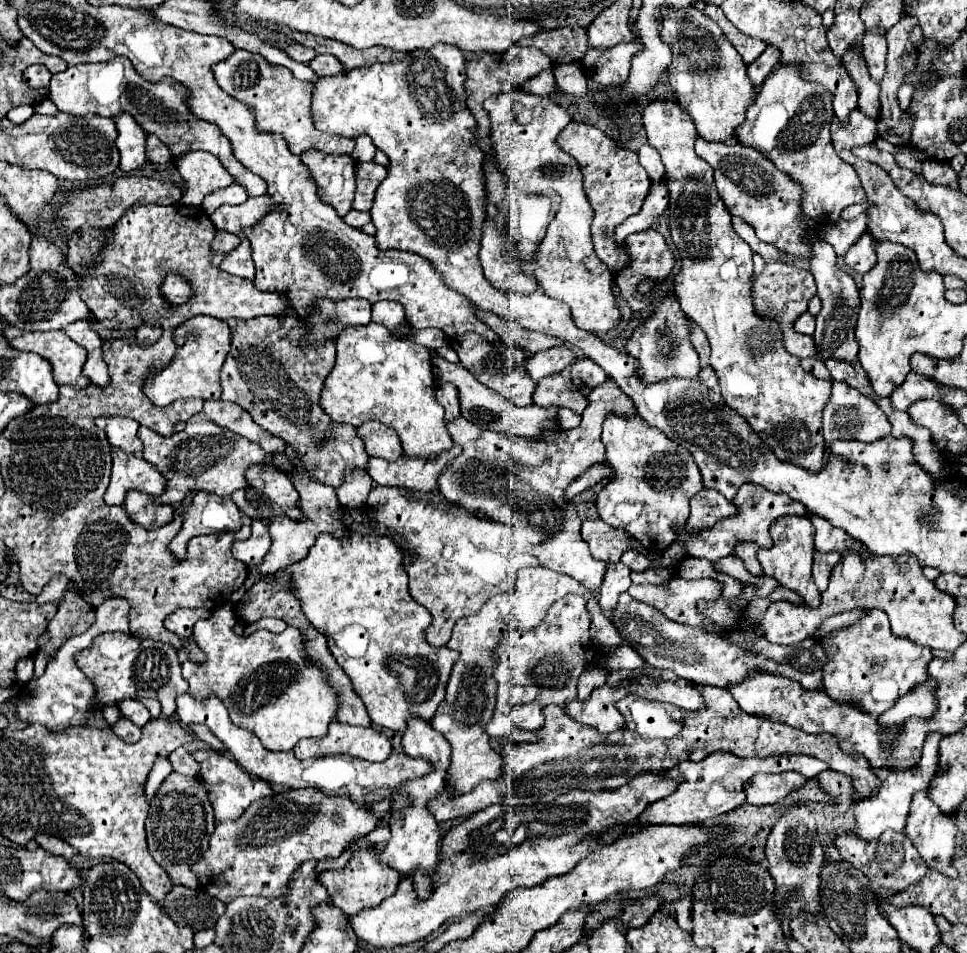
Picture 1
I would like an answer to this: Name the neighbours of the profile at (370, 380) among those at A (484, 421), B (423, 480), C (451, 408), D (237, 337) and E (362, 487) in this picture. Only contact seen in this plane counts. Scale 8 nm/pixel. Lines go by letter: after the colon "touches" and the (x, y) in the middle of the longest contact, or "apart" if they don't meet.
A: touches (431, 370)
B: touches (427, 457)
C: touches (439, 403)
D: touches (322, 389)
E: apart

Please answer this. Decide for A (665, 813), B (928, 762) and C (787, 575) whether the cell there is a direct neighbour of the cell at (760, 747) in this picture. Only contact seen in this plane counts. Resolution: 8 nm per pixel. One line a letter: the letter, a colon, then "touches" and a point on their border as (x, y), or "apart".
A: touches (750, 757)
B: touches (879, 786)
C: apart

